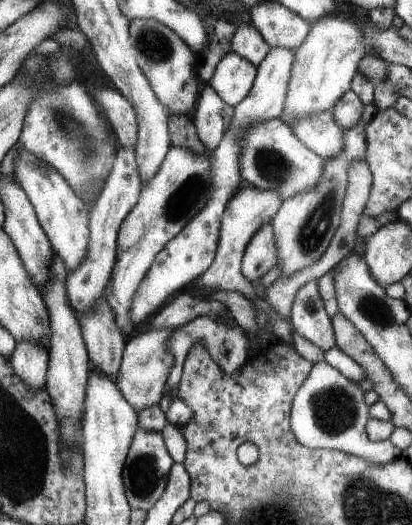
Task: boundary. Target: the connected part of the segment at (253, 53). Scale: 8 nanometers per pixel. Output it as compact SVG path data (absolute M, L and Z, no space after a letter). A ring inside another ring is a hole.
M241 25L237 27L231 39L231 51L253 65L259 65L265 59L265 55L271 51L271 47L255 27Z

